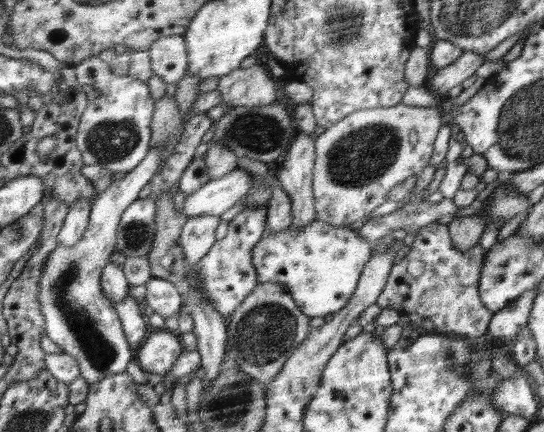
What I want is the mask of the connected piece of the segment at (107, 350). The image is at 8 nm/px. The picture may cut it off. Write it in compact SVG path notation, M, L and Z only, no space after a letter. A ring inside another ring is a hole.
M152 149L146 158L137 169L97 195L85 238L76 247L59 243L59 248L45 264L40 300L48 321L47 333L53 342L79 360L82 377L89 385L125 372L135 359L120 313L114 301L107 297L102 283L111 256L118 251L118 234L123 216L159 173L163 151Z

